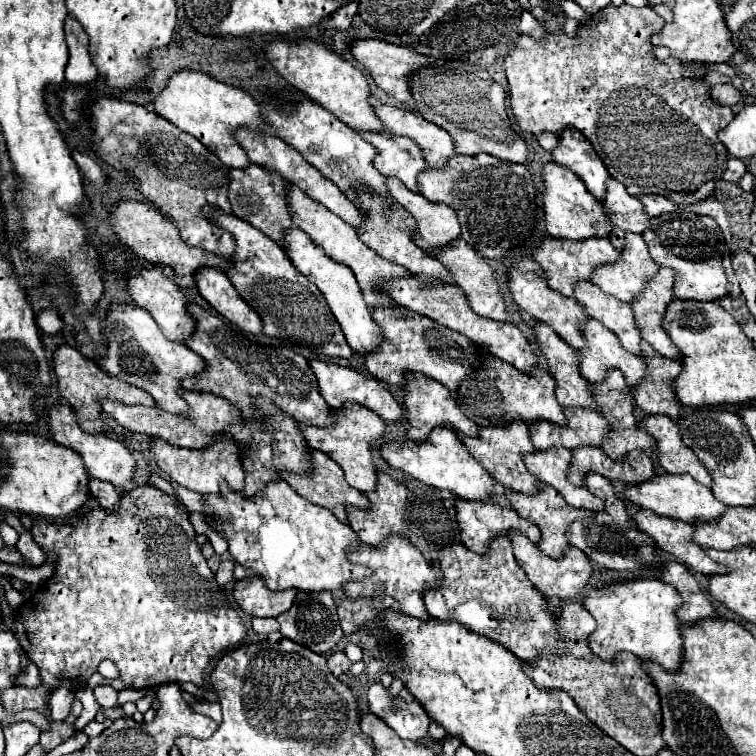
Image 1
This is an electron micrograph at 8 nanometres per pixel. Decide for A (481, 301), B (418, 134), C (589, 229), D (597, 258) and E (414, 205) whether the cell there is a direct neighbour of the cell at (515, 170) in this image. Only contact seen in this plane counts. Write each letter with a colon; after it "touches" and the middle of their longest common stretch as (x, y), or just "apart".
A: touches (472, 247)
B: touches (443, 166)
C: touches (545, 226)
D: touches (537, 246)
E: touches (445, 205)

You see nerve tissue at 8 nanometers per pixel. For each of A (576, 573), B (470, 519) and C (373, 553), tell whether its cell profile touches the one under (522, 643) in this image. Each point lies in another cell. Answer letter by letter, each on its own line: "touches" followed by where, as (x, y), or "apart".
A: touches (523, 568)
B: touches (487, 548)
C: touches (423, 598)

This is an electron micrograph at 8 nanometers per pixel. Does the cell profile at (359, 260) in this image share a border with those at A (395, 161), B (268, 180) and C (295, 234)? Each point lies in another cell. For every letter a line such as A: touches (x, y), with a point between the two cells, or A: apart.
A: apart
B: touches (287, 205)
C: touches (336, 261)

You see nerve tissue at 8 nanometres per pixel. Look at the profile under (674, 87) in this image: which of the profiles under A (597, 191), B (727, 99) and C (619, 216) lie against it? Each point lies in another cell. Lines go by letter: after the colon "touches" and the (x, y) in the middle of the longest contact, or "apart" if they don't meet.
A: touches (589, 143)
B: touches (716, 100)
C: touches (623, 185)

